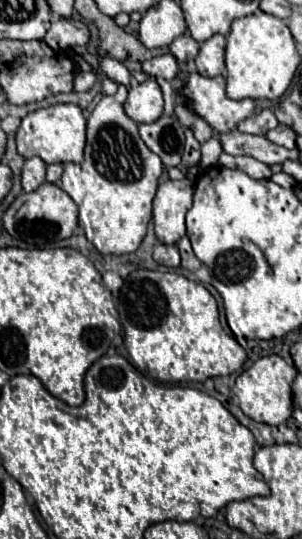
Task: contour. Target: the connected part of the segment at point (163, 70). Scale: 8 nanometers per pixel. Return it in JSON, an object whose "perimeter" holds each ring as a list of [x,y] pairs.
{"perimeter":[[[170,53],[152,57],[148,61],[142,61],[142,71],[150,77],[164,77],[166,81],[172,81],[178,75],[178,61]]]}

